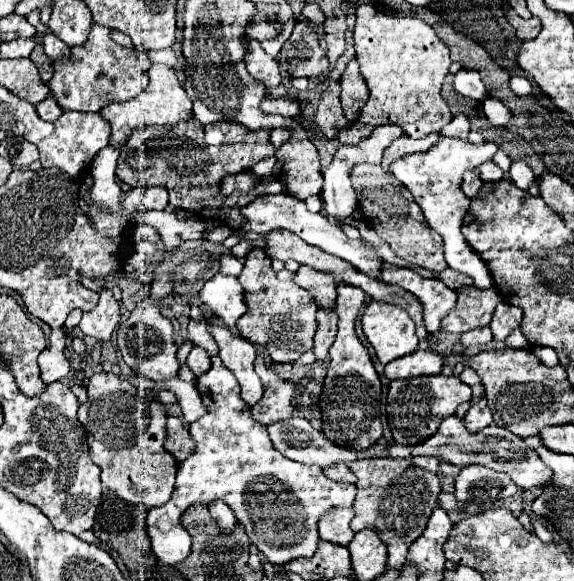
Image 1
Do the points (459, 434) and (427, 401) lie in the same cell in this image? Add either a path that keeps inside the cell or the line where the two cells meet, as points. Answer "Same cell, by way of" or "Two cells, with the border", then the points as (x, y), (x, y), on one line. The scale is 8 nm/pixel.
Two cells, with the border (409, 446), (421, 443), (422, 440), (430, 437), (437, 431), (446, 416), (455, 414)

